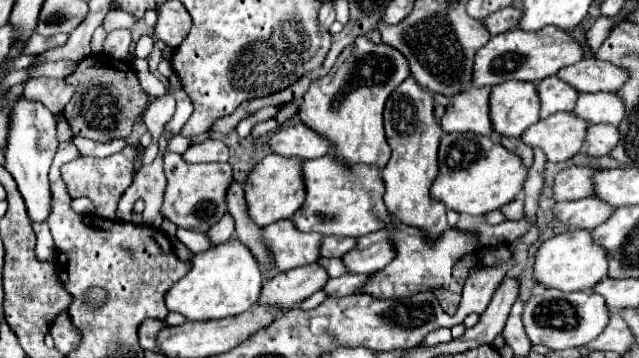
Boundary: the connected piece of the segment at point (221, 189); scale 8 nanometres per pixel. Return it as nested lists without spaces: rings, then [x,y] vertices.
[[[168,153],[164,157],[164,173],[166,173],[166,189],[164,201],[160,207],[162,217],[170,219],[176,227],[184,227],[188,231],[206,231],[210,225],[218,223],[226,213],[226,189],[232,181],[232,169],[228,163],[196,163],[190,165],[178,153]]]

